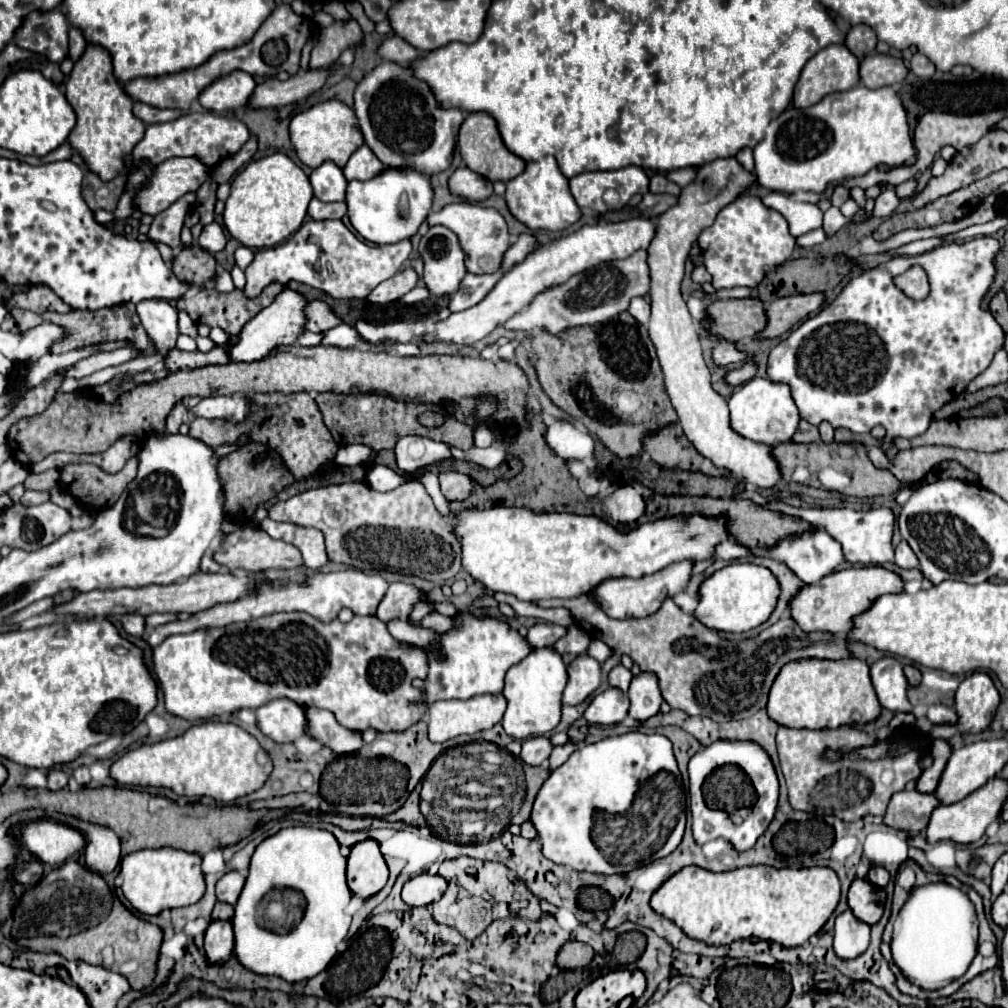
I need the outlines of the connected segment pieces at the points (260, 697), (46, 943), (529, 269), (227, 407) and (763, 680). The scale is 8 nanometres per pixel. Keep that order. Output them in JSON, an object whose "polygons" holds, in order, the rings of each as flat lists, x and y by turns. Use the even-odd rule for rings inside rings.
{"polygons":[[[272,613,266,617,260,617,256,621,248,621,248,623,232,623,226,627,216,627,216,629,198,629,194,633,184,633,184,635,170,635,166,637,158,647,154,647,152,651,152,665,154,665,154,675,156,681,164,693,164,707,170,715,174,717,182,717,188,721,200,721,200,719,212,719,212,717,220,717,224,713,234,713,242,707,250,707,256,709,262,703,268,703,270,699,292,699,294,703,302,705,302,707,320,707,320,709,328,709,336,715,336,719,340,721,340,725,352,729,352,731,366,731,366,729,374,729,374,731,406,731,412,725,416,725,428,711,428,705,424,703,424,693,412,685,414,679,426,679,428,677,428,655,426,651,422,651,416,645,406,645,406,643,398,643,384,621,380,621,376,615,368,615,368,617,354,617,350,623,342,623,338,619,330,621,330,623,322,623,320,619,314,619,312,615,306,613]],[[116,899,108,919,102,921,100,925,86,929,84,933,78,933,74,937,66,937,66,939,60,939,60,937,46,939,46,937,42,937,42,939,38,939,38,943,32,943,32,949,42,951,42,953,58,953,66,959,84,961,84,963,90,963,90,965,102,965,102,949,112,947,114,949,114,963,110,965,110,969,126,975,132,989,144,989,152,983,152,979,156,975,156,959,158,959,160,939,162,939,162,931,156,925,132,915],[122,963,132,963,132,967,124,967,124,971,122,971,122,967,118,967]],[[638,217,628,219,622,223,598,223,598,225,584,225,572,235,564,235,560,239,554,239,550,245,540,245,528,257,520,263,516,263,512,269,508,269,500,281,494,285,494,289,474,307,452,313,446,321,440,319,418,319,418,321,392,321,392,323,366,323,356,321,354,329,360,335,360,339,368,345,388,345,388,343,454,343,454,345,472,345,480,339,484,339,494,327,506,323,510,317,514,317,518,311,522,311,530,301,540,295,542,291,566,283,572,275,578,275,586,269,592,269,596,265,626,259,638,249,648,249,650,239,654,237,654,223,650,219]],[[244,395,236,397,206,397,200,399,196,407,188,409,194,417,206,417,206,419,234,419,234,423,240,423,250,413,250,401]],[[586,595,574,599,546,599,538,601,538,607,564,607,572,613,576,625,590,637,602,639,614,649,614,655,602,665,604,673,620,663,620,655,630,655,642,671,654,671,660,679,664,701,672,709,680,709,688,715,710,717,718,723,732,719,748,719,756,711,766,707,768,691,782,669,782,665,816,657,816,659,848,659,850,637,834,633,806,633,798,623,786,615,772,627,764,629,756,637,728,641,722,639,714,629,702,625,694,615,686,615,672,599,666,599,660,611,644,619,610,619,598,609],[696,621,696,635,694,635]]]}

